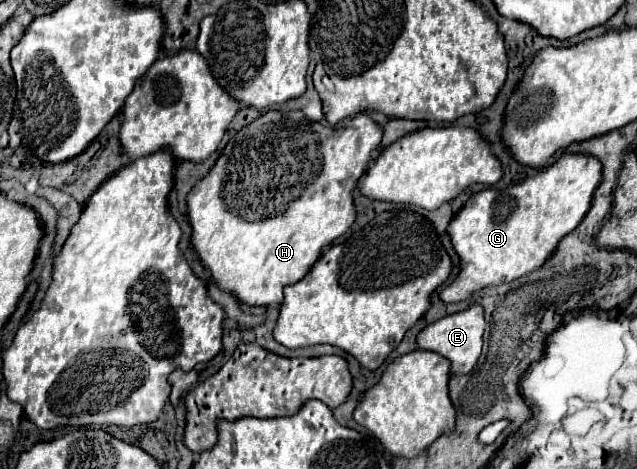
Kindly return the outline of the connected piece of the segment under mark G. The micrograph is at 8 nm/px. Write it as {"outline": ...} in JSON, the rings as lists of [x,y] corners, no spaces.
{"outline":[[[564,152],[552,166],[512,188],[474,194],[448,226],[462,270],[458,280],[440,292],[440,298],[444,302],[462,302],[486,286],[510,284],[540,270],[558,242],[574,232],[586,216],[600,180],[602,162],[598,158]]]}

